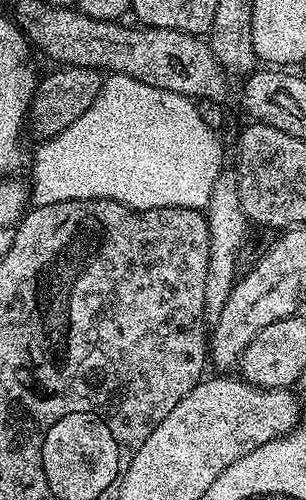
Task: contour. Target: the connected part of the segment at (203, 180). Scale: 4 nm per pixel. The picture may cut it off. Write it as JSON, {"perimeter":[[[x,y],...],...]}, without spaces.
{"perimeter":[[[110,73],[101,83],[99,96],[95,96],[95,104],[71,124],[71,128],[63,128],[53,138],[46,139],[40,143],[37,155],[32,155],[33,182],[31,181],[31,202],[33,206],[46,206],[47,204],[59,204],[71,200],[91,200],[92,198],[106,198],[115,200],[119,204],[129,207],[130,210],[150,210],[151,208],[167,208],[178,206],[179,208],[191,208],[192,210],[204,211],[211,200],[211,192],[215,188],[217,178],[223,172],[221,166],[221,146],[217,143],[218,135],[207,124],[203,124],[196,105],[190,99],[184,98],[182,94],[167,92],[163,88],[151,88],[151,84],[143,84],[126,74]]]}

